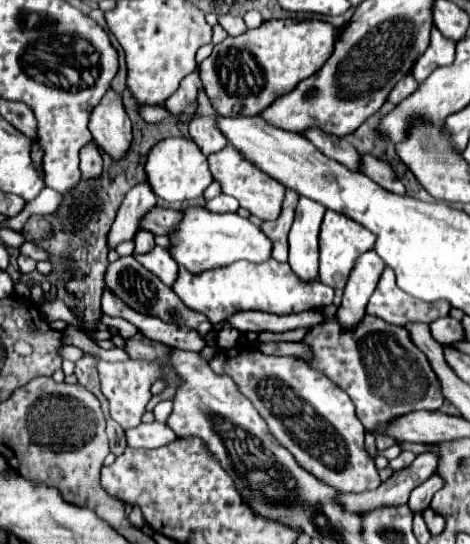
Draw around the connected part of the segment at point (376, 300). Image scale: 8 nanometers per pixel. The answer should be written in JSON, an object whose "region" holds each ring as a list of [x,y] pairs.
{"region":[[[392,268],[384,270],[384,278],[380,278],[366,306],[366,314],[378,316],[398,326],[404,326],[406,322],[412,322],[412,320],[430,324],[436,318],[448,316],[448,310],[450,310],[450,304],[444,300],[424,302],[424,300],[412,298],[410,294],[404,294],[404,290],[396,286],[396,276]]]}

